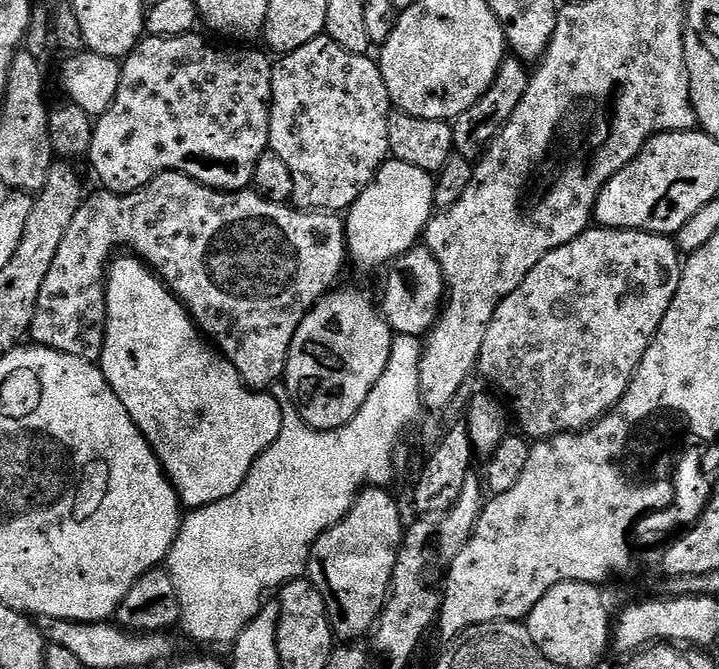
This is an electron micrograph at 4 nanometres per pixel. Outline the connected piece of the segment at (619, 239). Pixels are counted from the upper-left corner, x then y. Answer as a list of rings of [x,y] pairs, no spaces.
[[[592,226],[578,238],[574,238],[574,242],[566,242],[566,246],[558,246],[558,250],[546,254],[546,258],[542,258],[542,262],[538,262],[538,266],[534,266],[534,270],[530,270],[530,274],[526,274],[524,281],[501,302],[498,310],[494,310],[494,318],[486,330],[486,338],[482,338],[478,372],[497,388],[495,391],[503,397],[507,407],[512,412],[516,411],[516,420],[520,423],[521,428],[519,431],[529,441],[549,440],[550,437],[563,432],[582,432],[584,429],[592,427],[597,420],[601,420],[607,412],[611,412],[612,407],[624,397],[628,387],[632,384],[634,374],[638,370],[650,342],[656,337],[656,331],[662,318],[666,318],[666,310],[670,310],[670,302],[678,290],[681,271],[682,253],[676,247],[675,239],[658,236],[655,232]]]

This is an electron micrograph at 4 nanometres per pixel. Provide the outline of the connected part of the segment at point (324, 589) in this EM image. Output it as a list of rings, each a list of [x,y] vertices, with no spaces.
[[[369,486],[364,489],[363,492],[360,493],[359,496],[356,497],[356,501],[352,504],[352,508],[347,514],[342,517],[335,526],[333,526],[330,530],[326,530],[323,534],[318,537],[318,539],[314,542],[314,546],[312,547],[312,553],[310,554],[310,558],[308,559],[308,570],[306,573],[307,579],[311,580],[312,584],[319,590],[322,594],[322,598],[324,599],[324,605],[326,606],[326,610],[328,611],[328,621],[332,623],[333,633],[337,637],[340,636],[341,641],[344,642],[356,642],[359,636],[367,637],[369,633],[375,629],[377,620],[380,619],[380,613],[384,611],[385,604],[388,603],[388,594],[392,586],[392,575],[394,574],[394,566],[396,565],[396,559],[398,558],[398,554],[400,553],[400,541],[404,538],[404,533],[406,531],[405,521],[400,521],[400,508],[396,505],[396,500],[394,497],[388,493],[388,490],[385,490],[380,486]]]

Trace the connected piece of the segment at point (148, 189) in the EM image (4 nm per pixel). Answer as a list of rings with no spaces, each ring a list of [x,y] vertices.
[[[163,172],[160,176],[153,178],[145,188],[139,188],[137,192],[127,192],[124,196],[107,190],[100,190],[97,193],[97,196],[89,195],[80,205],[78,214],[74,214],[74,222],[70,222],[70,230],[66,230],[66,238],[62,238],[62,246],[58,246],[58,254],[54,254],[54,262],[50,265],[50,274],[46,274],[46,282],[42,282],[42,290],[38,294],[38,306],[34,310],[30,329],[31,339],[36,339],[33,341],[41,348],[53,348],[83,360],[95,357],[99,353],[104,346],[104,323],[108,320],[106,290],[104,289],[106,273],[109,263],[117,251],[115,248],[121,244],[124,247],[121,249],[131,250],[135,253],[171,288],[177,300],[188,309],[188,315],[196,321],[197,328],[236,367],[238,374],[249,388],[253,390],[271,389],[271,384],[275,380],[277,383],[283,377],[285,368],[288,367],[290,346],[294,342],[294,334],[298,330],[302,318],[306,318],[310,309],[323,296],[328,295],[337,287],[336,279],[339,278],[340,271],[344,268],[344,259],[347,261],[350,256],[345,221],[339,215],[331,212],[301,210],[288,204],[275,204],[269,200],[263,200],[252,190],[222,192],[215,188],[206,188],[198,181],[182,175],[181,172]]]

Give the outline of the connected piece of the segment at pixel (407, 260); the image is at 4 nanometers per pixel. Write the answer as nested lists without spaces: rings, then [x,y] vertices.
[[[417,246],[399,256],[387,272],[388,277],[384,280],[384,304],[382,303],[384,319],[393,333],[417,338],[427,337],[439,320],[446,303],[446,285],[439,262],[427,247]]]

